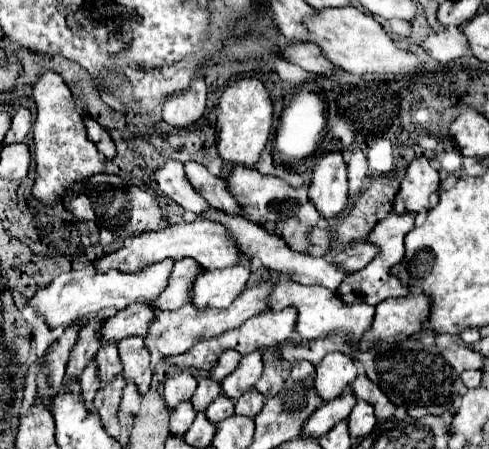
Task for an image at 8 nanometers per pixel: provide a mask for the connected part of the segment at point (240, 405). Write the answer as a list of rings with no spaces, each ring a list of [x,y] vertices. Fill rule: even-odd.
[[[249,388],[241,398],[235,400],[235,414],[259,414],[263,406],[263,394],[259,394],[259,390]]]

